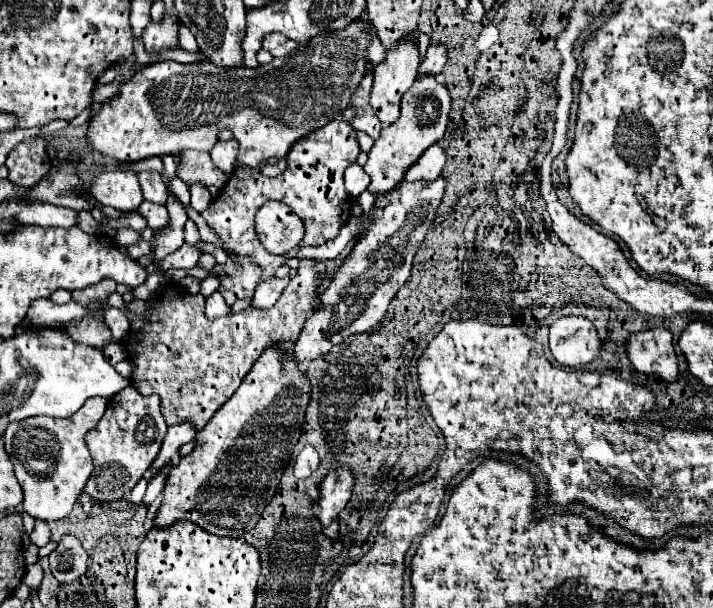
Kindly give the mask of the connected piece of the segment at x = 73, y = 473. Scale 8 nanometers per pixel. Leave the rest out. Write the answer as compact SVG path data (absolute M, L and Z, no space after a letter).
M90 397L70 419L28 417L12 421L4 433L6 453L14 465L16 479L24 491L24 511L34 519L54 521L66 517L80 497L94 465L84 443L84 435L98 425L106 411L106 399Z

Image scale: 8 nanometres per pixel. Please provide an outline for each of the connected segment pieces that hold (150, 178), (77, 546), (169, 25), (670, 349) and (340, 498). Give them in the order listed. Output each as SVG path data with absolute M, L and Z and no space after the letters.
M142 171L142 173L138 173L138 181L140 181L140 187L142 187L144 199L160 203L160 205L166 203L168 189L166 189L162 175L158 171Z
M62 535L58 547L48 555L50 571L60 583L70 583L86 573L88 553L74 535Z
M176 9L164 11L160 21L150 21L148 27L142 31L144 49L154 55L162 51L176 51L180 47L180 39L178 39L180 25L182 21L178 19Z
M648 329L632 333L626 341L626 355L636 371L658 375L664 381L678 377L678 357L668 329Z
M346 465L332 471L332 475L328 475L322 481L320 497L318 497L322 511L318 513L318 519L324 527L330 525L338 517L338 513L344 509L344 505L348 503L350 493L352 493L352 485L354 485L354 479L352 479L352 473Z

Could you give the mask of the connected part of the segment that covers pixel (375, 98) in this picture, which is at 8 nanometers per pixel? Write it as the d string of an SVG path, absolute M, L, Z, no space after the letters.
M402 37L394 47L386 49L384 61L374 65L374 71L372 71L374 87L372 87L372 93L370 93L370 105L376 113L376 117L382 121L382 125L390 125L398 119L398 115L400 115L400 97L416 81L418 63L420 63L420 53L418 53L416 37Z

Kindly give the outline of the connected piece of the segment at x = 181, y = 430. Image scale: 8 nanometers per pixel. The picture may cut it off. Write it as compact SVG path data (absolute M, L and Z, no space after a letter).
M190 421L186 423L178 423L178 425L170 425L168 427L168 433L164 437L164 443L162 443L162 449L158 453L158 457L154 459L154 465L152 465L152 473L156 473L158 469L162 469L164 465L168 465L172 461L172 457L178 453L180 445L188 443L188 441L194 441L196 437L196 429L192 427Z

